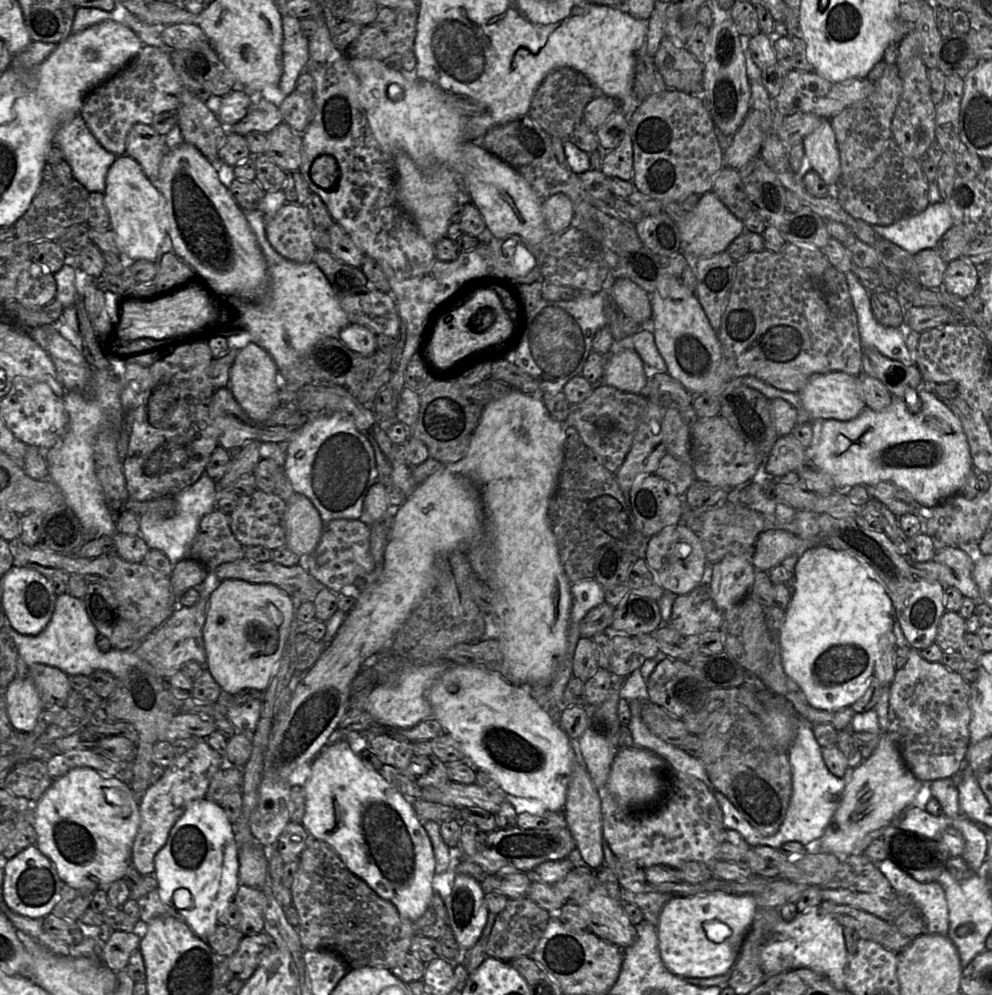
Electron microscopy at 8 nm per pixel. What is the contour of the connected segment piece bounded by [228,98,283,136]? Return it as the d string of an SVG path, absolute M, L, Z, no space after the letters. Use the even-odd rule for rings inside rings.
M256 98L248 114L241 121L229 127L228 131L242 136L252 131L268 135L282 123L283 118L279 106L264 98Z

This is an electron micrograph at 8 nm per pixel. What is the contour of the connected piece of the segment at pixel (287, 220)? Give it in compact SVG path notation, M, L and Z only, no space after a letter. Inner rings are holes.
M286 203L273 217L266 219L266 236L271 246L281 256L298 263L313 261L317 250L312 239L314 228L315 225L306 205Z

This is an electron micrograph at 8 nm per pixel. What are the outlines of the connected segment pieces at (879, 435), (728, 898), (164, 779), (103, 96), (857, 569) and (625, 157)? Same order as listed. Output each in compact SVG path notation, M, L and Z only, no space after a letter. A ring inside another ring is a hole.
M918 388L916 390L917 399L913 405L907 405L902 398L893 397L890 406L883 411L874 411L866 407L855 419L849 421L839 421L835 419L824 420L821 437L817 448L814 448L813 442L809 449L809 454L816 463L828 474L830 474L835 482L838 491L846 491L857 485L869 486L879 482L891 482L905 490L921 505L925 507L935 508L949 497L959 494L959 490L964 485L965 479L969 471L973 468L972 456L970 453L967 437L964 433L962 424L959 418L950 410L950 408L931 390Z
M711 893L672 898L662 908L656 925L663 963L681 978L728 974L738 958L757 909L752 895Z
M198 739L192 749L177 755L165 768L160 780L150 785L138 799L140 826L132 846L131 865L139 874L154 875L155 856L166 844L172 827L192 801L206 797L213 775L224 764L225 759L209 746L206 739Z
M144 45L137 57L121 71L88 93L81 108L81 116L91 133L107 151L116 156L124 155L126 154L126 137L132 126L137 123L151 125L156 115L177 110L184 88L183 81L174 70L169 52L159 47Z
M822 545L810 548L799 556L794 570L797 577L796 592L786 609L785 622L779 633L780 654L784 671L799 685L812 707L820 710L838 710L851 707L864 693L874 675L875 661L881 650L881 639L888 637L889 642L891 642L894 626L894 607L892 601L874 570L863 560L857 559L846 551Z
M630 121L620 144L613 150L606 152L601 172L608 178L618 177L622 180L632 181L633 175L633 142Z

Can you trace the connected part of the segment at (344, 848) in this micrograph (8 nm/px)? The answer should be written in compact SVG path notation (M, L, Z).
M345 739L332 740L311 762L311 773L303 789L305 792L305 813L302 825L307 830L310 837L328 844L354 875L362 879L381 898L391 902L402 917L412 922L420 918L427 910L428 905L435 894L432 885L434 875L436 874L435 858L431 840L423 827L423 821L420 820L416 814L410 800L408 800L379 773L367 769L358 754L351 749L349 743Z

